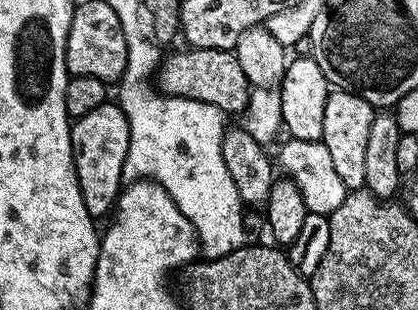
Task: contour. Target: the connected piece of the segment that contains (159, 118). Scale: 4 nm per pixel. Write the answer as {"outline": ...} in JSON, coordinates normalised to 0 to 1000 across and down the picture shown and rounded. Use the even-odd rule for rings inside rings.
{"outline":[[[321,229],[294,235],[282,274],[285,313],[280,332],[304,374],[313,410],[309,432],[309,497],[299,497],[294,539],[297,584],[364,577],[400,616],[404,639],[423,652],[423,677],[452,703],[467,732],[474,797],[488,829],[512,832],[536,826],[557,806],[584,797],[581,687],[586,661],[567,626],[567,600],[548,574],[548,548],[538,548],[538,510],[529,510],[529,458],[538,423],[538,365],[519,342],[493,335],[478,323],[455,323],[431,310],[392,310],[347,261],[333,258],[323,271]]]}

